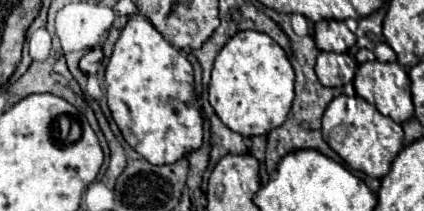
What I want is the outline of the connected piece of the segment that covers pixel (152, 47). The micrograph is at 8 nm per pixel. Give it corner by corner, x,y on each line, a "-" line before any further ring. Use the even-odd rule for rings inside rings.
134,16
124,26
114,46
114,52
110,56
110,62
106,66
106,86
108,86
106,100
108,100
108,108
112,112
116,126
120,128
130,148
134,148
150,164
154,166
174,164
202,146
204,130
202,130
200,104
196,102
196,94
194,94
192,64
178,48
168,44
162,38
162,34
146,18

